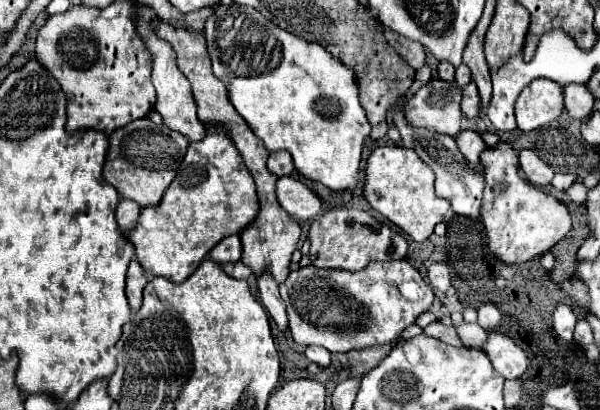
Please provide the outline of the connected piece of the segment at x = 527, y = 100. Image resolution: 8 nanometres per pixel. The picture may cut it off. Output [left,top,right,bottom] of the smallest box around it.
[514,79,564,133]

